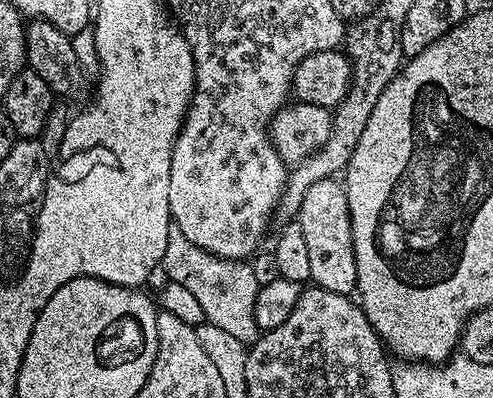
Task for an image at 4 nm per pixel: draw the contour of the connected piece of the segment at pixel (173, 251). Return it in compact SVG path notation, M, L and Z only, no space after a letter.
M172 224L169 231L169 240L165 245L165 253L160 261L160 270L166 275L166 280L180 284L187 288L201 306L204 320L221 331L239 339L243 344L249 345L258 340L259 330L256 327L256 320L253 314L253 306L257 299L257 291L260 285L254 278L250 262L225 260L222 257L213 256L209 252L202 251L195 243L190 243L182 234L181 229Z

